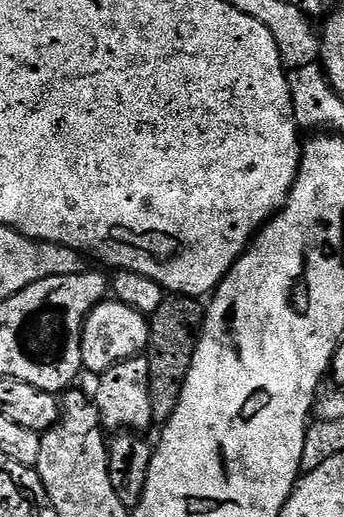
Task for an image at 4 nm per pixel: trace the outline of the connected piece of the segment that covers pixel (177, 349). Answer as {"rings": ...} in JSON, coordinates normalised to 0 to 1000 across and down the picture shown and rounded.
{"rings":[[[529,573],[488,574],[456,596],[451,607],[436,609],[439,658],[462,662],[456,685],[433,685],[439,696],[439,750],[456,750],[456,762],[439,762],[439,778],[451,785],[451,807],[462,812],[494,809],[515,789],[520,768],[532,756],[532,737],[555,710],[567,687],[561,638],[590,636],[596,613],[593,594],[561,576]]]}

